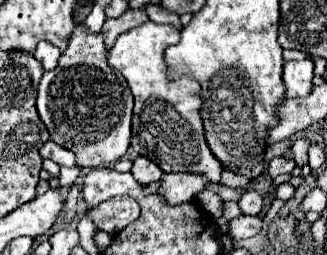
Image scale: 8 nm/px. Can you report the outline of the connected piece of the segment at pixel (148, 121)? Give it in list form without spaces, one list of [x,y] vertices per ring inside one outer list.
[[[149,19],[143,25],[133,27],[117,37],[113,49],[107,53],[107,63],[123,73],[135,97],[131,135],[131,147],[135,153],[147,155],[165,173],[203,173],[209,177],[209,183],[219,185],[223,169],[205,141],[199,97],[201,85],[191,77],[179,77],[177,81],[167,77],[163,51],[179,41],[179,33],[181,31],[175,25],[161,25]]]

